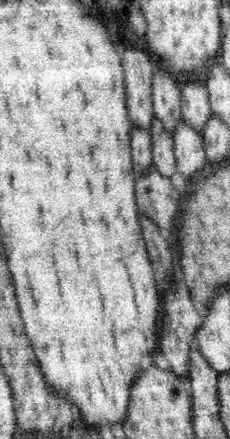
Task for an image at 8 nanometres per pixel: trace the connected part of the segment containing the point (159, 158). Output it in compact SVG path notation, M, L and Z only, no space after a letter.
M156 116L153 117L151 128L153 162L165 177L171 177L178 170L174 153L174 140L165 125Z

